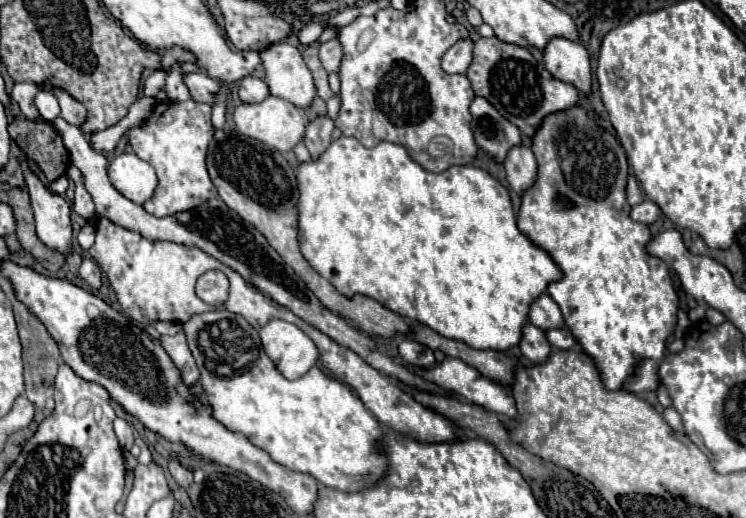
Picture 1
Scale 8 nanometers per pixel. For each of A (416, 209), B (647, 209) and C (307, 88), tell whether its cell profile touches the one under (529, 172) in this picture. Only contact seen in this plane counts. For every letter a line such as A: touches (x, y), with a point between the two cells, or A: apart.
A: touches (509, 188)
B: apart
C: apart

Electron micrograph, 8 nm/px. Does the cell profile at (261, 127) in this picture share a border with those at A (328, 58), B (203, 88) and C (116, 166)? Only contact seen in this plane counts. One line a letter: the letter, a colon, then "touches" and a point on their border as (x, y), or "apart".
A: apart
B: apart
C: apart

